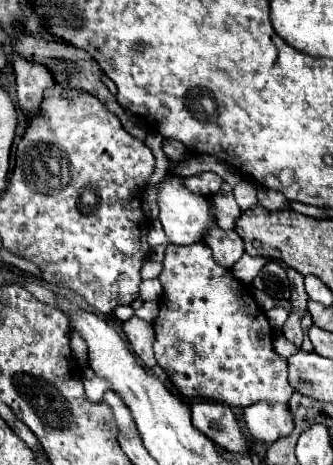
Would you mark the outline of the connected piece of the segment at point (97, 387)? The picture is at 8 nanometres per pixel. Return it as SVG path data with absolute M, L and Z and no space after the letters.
M86 368L84 370L84 388L86 388L86 396L90 398L90 400L102 400L102 394L106 392L106 390L110 390L110 384L106 382L106 380L102 380L102 378L98 378L96 374L94 374L94 370L90 370L90 368Z

